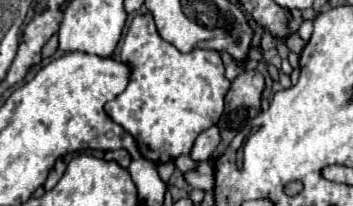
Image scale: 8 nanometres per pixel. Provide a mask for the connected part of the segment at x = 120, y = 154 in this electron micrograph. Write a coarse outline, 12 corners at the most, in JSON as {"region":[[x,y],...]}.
{"region":[[123,148],[105,152],[107,160],[117,160],[123,168],[129,166],[131,156]]}

